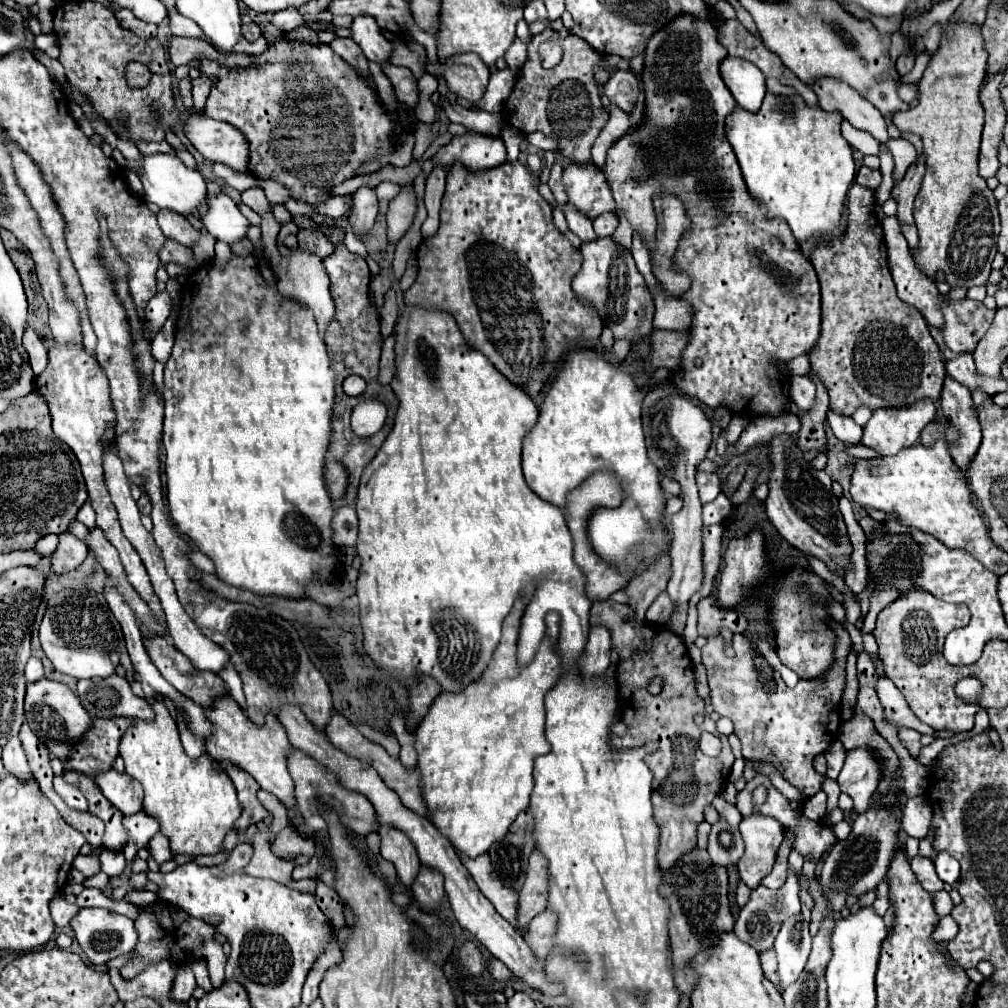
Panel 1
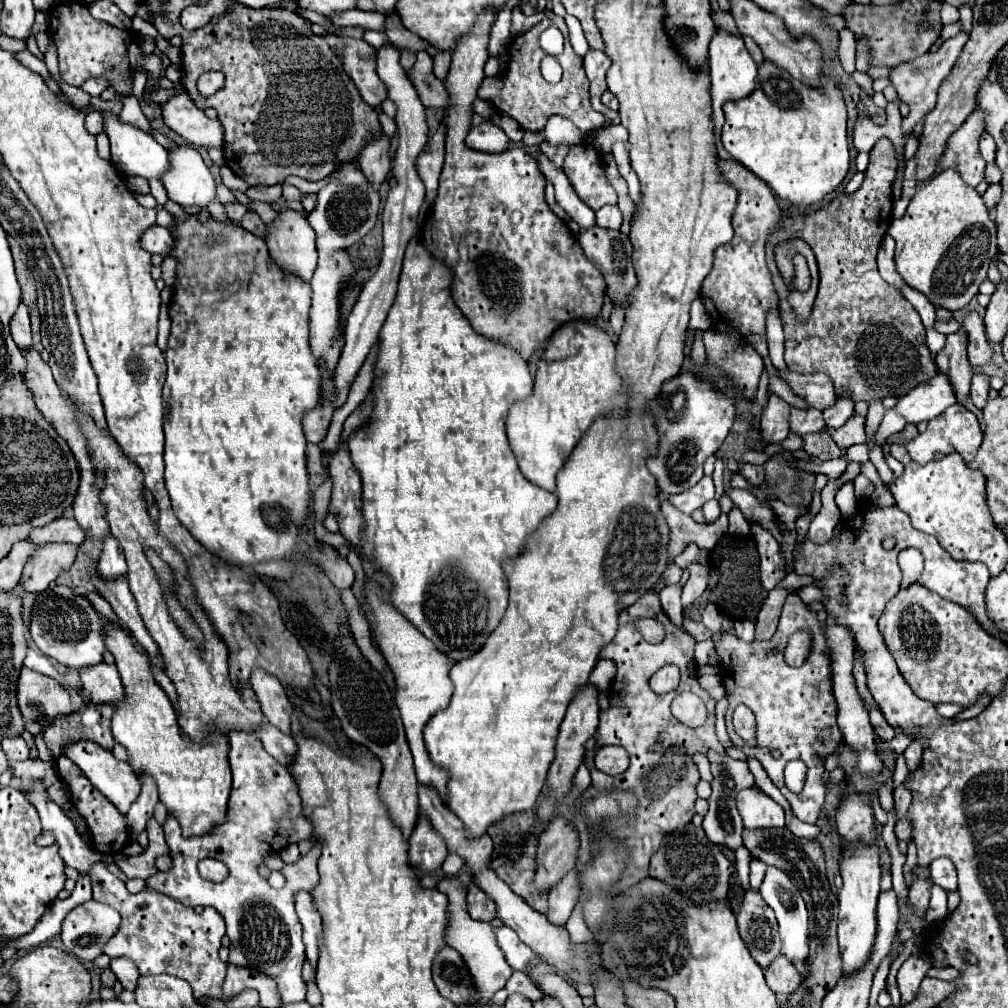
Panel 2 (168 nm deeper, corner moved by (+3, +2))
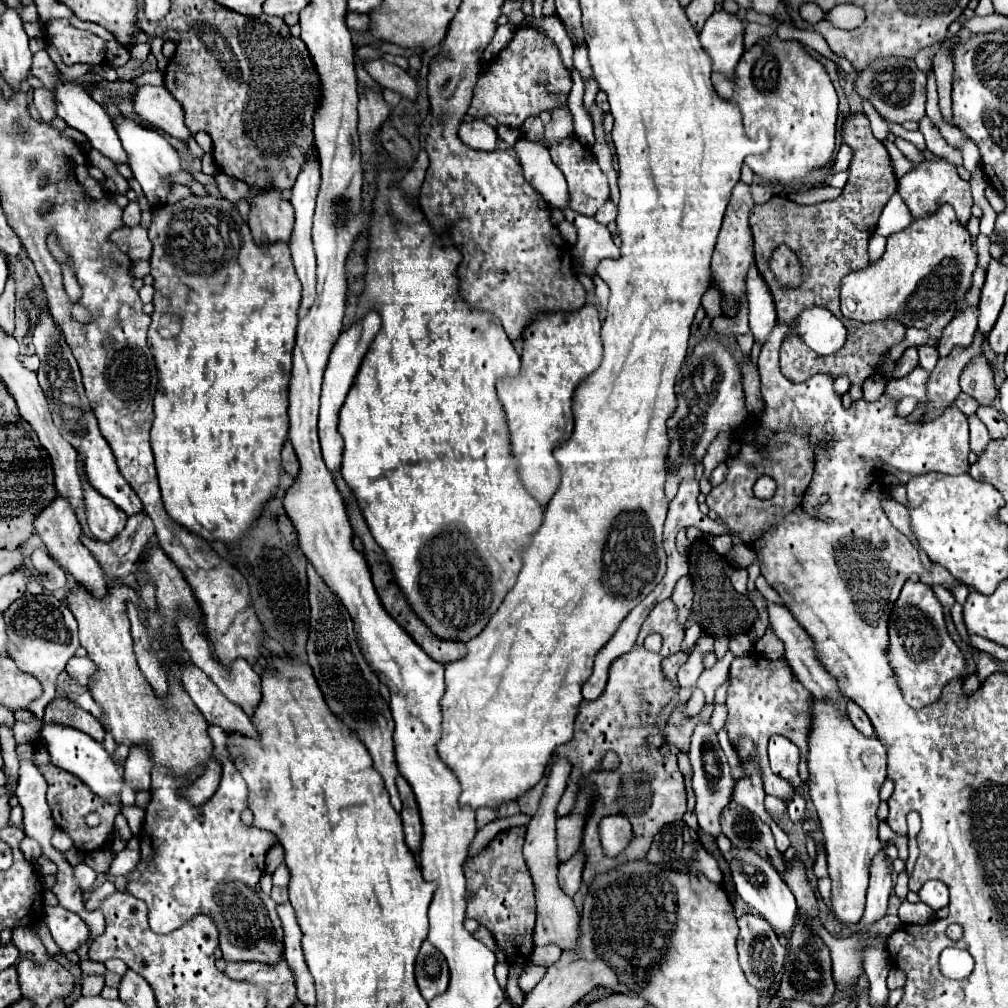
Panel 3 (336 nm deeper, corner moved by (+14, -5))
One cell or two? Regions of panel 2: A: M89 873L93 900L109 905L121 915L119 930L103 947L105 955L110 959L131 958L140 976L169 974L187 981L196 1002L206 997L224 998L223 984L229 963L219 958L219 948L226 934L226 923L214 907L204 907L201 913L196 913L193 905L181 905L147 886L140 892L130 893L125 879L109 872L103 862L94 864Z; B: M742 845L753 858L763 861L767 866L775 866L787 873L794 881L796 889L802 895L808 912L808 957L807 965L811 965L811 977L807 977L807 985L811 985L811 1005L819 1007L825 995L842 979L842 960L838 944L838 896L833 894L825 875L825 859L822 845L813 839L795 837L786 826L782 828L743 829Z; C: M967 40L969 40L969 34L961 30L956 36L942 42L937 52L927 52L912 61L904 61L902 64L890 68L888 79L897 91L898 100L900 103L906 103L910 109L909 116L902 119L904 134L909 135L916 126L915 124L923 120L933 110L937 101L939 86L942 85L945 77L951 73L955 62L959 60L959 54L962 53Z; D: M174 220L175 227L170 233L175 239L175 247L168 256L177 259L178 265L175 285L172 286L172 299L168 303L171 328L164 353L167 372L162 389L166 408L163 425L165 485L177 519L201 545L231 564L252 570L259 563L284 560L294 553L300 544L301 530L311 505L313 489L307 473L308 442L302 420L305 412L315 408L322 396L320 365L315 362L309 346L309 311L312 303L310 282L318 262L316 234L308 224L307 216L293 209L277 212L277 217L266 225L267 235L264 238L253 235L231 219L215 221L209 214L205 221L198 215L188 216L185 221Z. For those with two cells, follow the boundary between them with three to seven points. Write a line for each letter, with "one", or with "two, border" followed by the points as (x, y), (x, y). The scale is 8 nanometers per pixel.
A: one
B: one
C: one
D: two, border (264, 238), (269, 255), (280, 267), (286, 272), (291, 272), (309, 282)

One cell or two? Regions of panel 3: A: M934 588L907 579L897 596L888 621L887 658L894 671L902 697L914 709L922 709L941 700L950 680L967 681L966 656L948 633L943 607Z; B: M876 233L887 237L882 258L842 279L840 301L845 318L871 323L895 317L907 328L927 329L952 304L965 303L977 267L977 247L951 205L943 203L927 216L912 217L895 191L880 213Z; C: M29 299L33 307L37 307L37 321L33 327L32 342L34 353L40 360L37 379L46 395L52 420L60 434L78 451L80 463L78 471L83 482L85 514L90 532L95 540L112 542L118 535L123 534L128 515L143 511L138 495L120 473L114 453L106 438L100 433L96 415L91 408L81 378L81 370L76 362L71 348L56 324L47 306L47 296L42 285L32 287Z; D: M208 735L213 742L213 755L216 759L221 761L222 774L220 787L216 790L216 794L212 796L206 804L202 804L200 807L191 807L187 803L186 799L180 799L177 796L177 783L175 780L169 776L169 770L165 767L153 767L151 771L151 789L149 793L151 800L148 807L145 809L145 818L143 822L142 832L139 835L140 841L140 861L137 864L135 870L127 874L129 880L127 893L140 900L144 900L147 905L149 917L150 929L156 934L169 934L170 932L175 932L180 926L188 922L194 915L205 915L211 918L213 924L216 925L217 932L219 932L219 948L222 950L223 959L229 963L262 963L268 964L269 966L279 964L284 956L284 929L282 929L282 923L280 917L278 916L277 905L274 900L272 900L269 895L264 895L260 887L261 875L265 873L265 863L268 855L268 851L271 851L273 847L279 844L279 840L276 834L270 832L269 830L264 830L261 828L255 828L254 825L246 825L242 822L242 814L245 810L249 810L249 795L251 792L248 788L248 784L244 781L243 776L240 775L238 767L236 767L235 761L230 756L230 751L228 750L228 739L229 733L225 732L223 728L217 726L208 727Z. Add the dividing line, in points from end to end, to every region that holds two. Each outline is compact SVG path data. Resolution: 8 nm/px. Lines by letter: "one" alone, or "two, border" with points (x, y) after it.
A: one
B: two, border (913, 217), (908, 225), (887, 237)
C: two, border (80, 462), (83, 476), (88, 484), (127, 515)
D: one

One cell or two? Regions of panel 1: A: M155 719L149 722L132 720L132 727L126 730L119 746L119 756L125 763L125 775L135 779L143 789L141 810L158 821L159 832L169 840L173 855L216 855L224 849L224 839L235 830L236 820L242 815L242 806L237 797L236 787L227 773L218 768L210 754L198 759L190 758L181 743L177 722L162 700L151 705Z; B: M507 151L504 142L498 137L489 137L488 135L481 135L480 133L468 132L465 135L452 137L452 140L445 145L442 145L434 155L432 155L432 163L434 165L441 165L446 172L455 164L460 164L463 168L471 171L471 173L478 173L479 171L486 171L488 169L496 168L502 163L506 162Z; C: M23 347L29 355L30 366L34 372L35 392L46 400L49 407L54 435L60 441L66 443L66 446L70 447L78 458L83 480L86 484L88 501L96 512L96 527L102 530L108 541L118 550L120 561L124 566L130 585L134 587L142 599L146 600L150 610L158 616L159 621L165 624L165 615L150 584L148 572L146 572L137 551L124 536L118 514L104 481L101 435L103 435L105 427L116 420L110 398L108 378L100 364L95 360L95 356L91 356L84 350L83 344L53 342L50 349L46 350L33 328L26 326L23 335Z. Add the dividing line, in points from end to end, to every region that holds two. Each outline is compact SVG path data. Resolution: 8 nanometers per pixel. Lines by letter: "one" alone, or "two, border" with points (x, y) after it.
A: one
B: one
C: two, border (47, 350), (47, 364), (44, 370), (35, 378)

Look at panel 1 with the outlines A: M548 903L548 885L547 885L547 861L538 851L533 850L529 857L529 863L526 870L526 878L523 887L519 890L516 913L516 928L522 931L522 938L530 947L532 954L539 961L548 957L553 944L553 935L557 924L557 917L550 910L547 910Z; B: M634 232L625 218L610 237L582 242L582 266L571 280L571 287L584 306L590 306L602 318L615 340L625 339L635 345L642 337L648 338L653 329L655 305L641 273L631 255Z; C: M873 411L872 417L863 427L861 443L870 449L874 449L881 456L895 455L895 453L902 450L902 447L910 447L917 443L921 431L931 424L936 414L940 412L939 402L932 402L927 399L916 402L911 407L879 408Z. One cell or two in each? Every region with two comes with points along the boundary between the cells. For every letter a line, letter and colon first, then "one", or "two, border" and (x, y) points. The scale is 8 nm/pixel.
A: two, border (546, 910), (544, 909), (536, 914), (521, 930)
B: two, border (612, 236), (611, 238), (620, 247), (630, 250)
C: one

